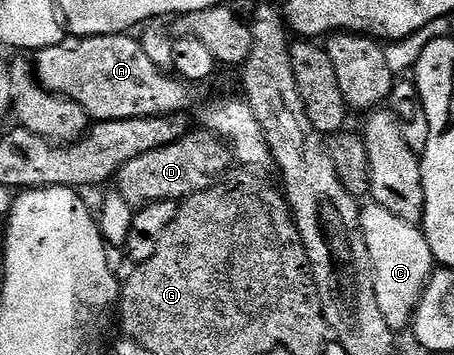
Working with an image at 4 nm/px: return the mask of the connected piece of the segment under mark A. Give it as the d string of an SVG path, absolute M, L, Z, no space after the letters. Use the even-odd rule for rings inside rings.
M127 33L84 35L62 39L52 47L42 47L33 55L35 78L45 90L81 105L95 121L186 112L191 103L192 88L174 74L160 71L153 61L149 61L140 40L131 37Z

